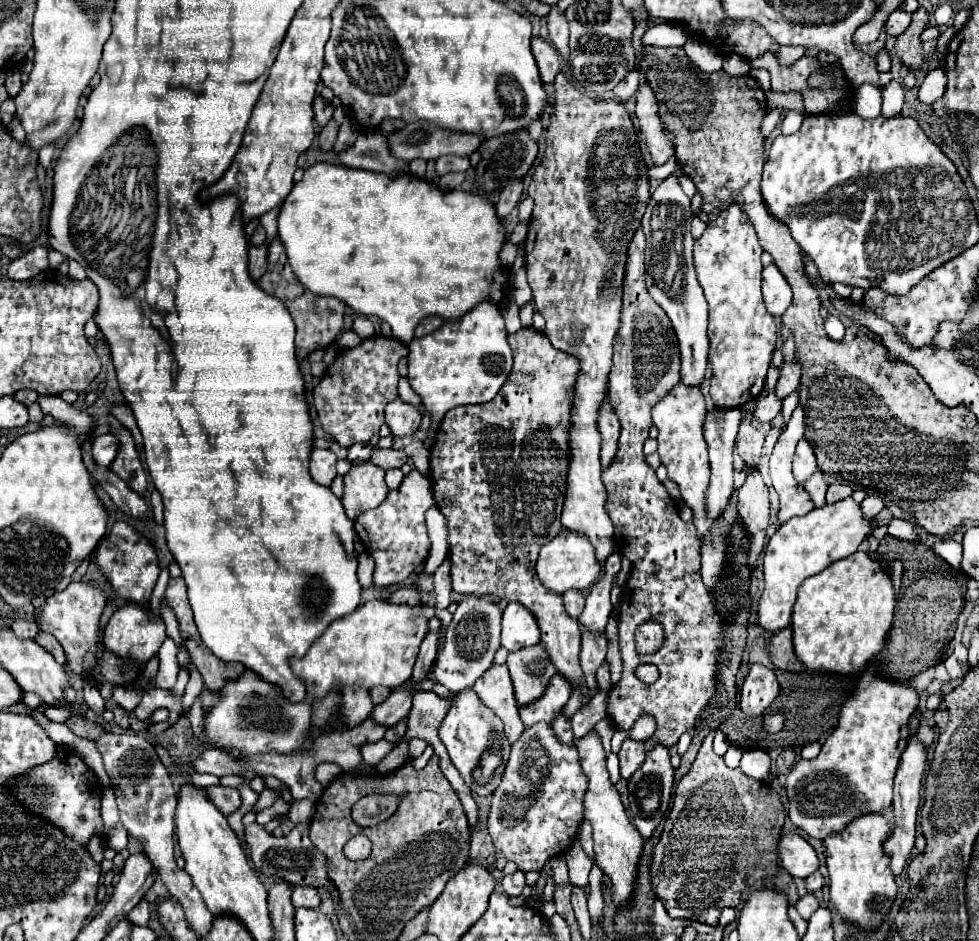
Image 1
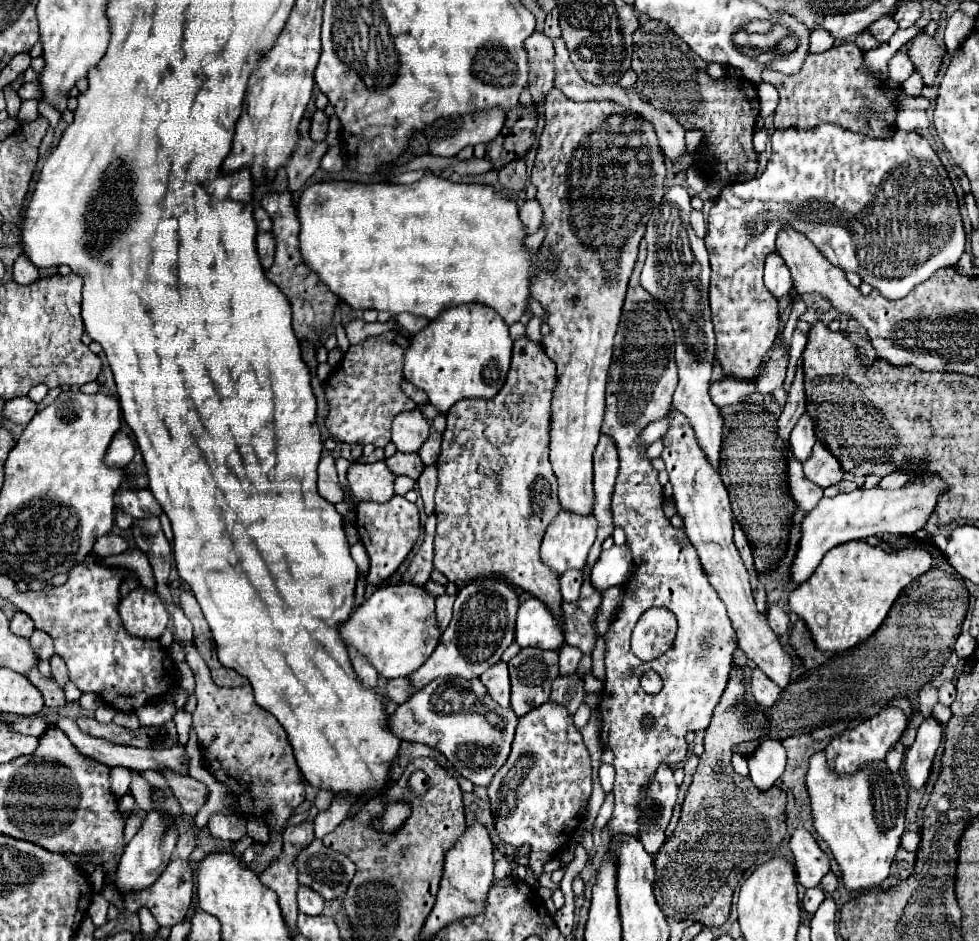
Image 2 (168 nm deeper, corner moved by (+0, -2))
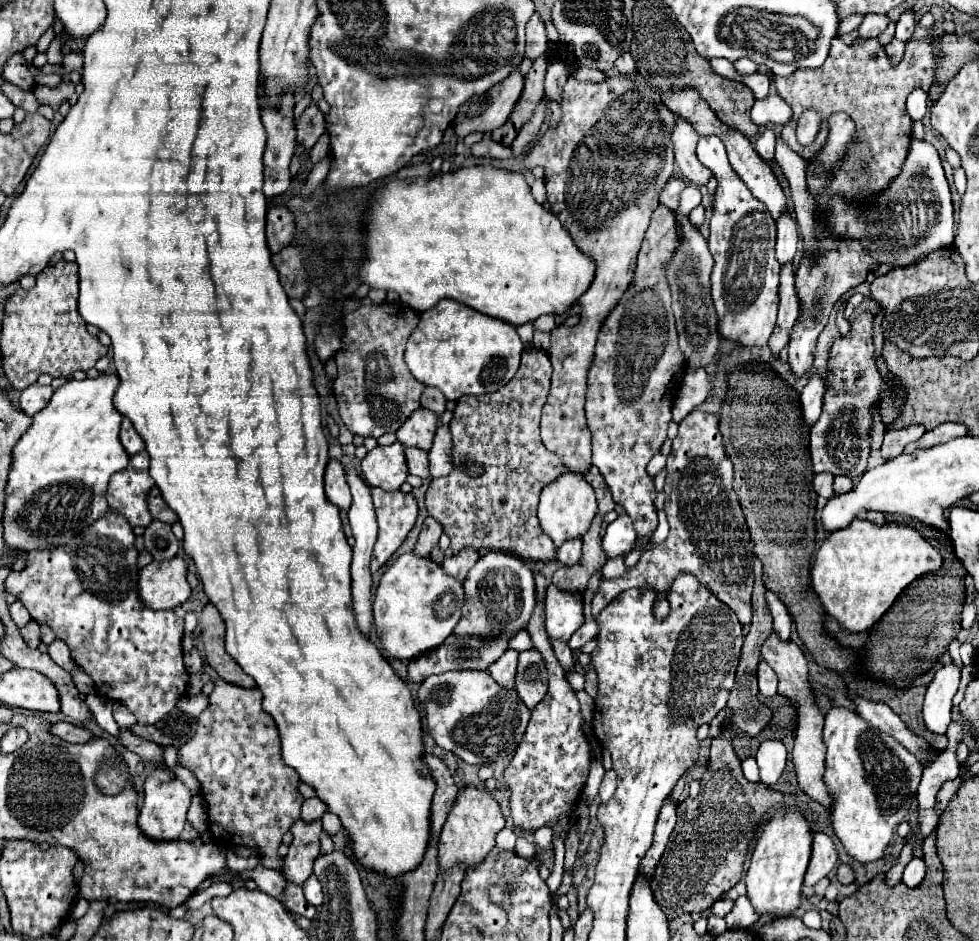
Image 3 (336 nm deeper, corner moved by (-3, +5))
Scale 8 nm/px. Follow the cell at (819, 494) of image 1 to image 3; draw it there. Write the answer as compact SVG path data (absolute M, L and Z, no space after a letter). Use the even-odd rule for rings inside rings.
M862 313L862 315L858 315L856 317L856 321L852 323L852 327L850 327L850 333L846 333L842 339L836 339L834 341L834 345L832 345L832 349L830 349L830 381L832 381L832 385L828 387L828 391L826 391L826 395L824 395L824 405L822 405L822 415L820 415L820 419L818 419L818 423L810 429L810 459L812 459L812 467L814 467L814 473L832 473L832 475L848 475L848 477L852 477L852 479L856 479L856 477L860 477L864 471L866 471L866 463L868 463L868 455L870 455L870 429L872 429L872 413L870 413L870 409L872 409L872 405L874 405L874 401L884 393L884 389L886 389L886 383L882 381L882 377L880 377L880 373L878 373L878 369L876 369L876 363L874 363L874 345L872 345L872 315L870 313Z

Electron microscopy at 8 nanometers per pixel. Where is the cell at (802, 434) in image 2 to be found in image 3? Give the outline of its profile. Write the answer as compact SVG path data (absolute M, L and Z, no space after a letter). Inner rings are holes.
M810 377L808 385L804 387L800 395L802 413L804 413L804 421L808 427L812 427L822 413L822 395L824 395L824 383L818 377Z

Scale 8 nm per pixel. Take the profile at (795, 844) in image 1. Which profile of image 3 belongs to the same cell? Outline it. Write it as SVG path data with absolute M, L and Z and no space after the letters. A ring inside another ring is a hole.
M814 833L812 855L810 855L810 865L804 877L804 885L808 887L816 885L836 867L836 861L838 861L838 855L836 855L836 845L832 843L832 839L824 833Z

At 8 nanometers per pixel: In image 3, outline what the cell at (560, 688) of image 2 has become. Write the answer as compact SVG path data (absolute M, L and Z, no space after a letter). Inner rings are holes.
M554 641L554 643L552 643L552 649L554 649L556 659L560 661L560 665L562 665L564 673L566 673L566 675L574 673L574 657L572 657L570 647L568 647L566 643L562 643L562 641Z

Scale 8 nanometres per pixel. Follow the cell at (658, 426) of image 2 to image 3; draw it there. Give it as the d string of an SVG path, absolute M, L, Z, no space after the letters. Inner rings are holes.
M705 369L687 372L672 406L673 421L680 423L686 417L686 413L704 403L710 395L710 389L712 383Z

